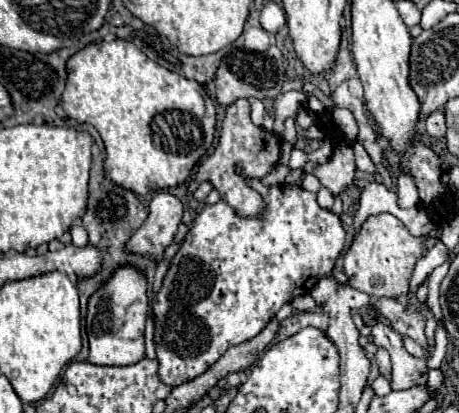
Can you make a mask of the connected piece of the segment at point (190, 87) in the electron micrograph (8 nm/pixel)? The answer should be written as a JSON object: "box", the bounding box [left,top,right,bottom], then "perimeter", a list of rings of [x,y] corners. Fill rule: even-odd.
{"box":[61,40,215,196],"perimeter":[[[127,40],[99,42],[75,52],[67,60],[67,84],[61,106],[69,118],[87,122],[101,134],[107,152],[105,176],[121,188],[141,196],[151,188],[171,188],[183,184],[195,162],[213,146],[215,140],[215,110],[207,112],[203,86],[149,60]]]}

